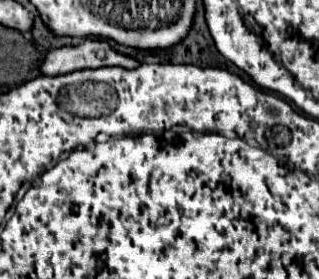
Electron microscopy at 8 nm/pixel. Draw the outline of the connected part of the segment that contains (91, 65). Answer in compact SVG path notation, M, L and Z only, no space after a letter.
M86 39L82 45L60 47L50 51L40 65L40 73L46 77L54 77L80 69L98 69L98 67L132 69L136 65L138 65L136 59L116 53L106 41Z

